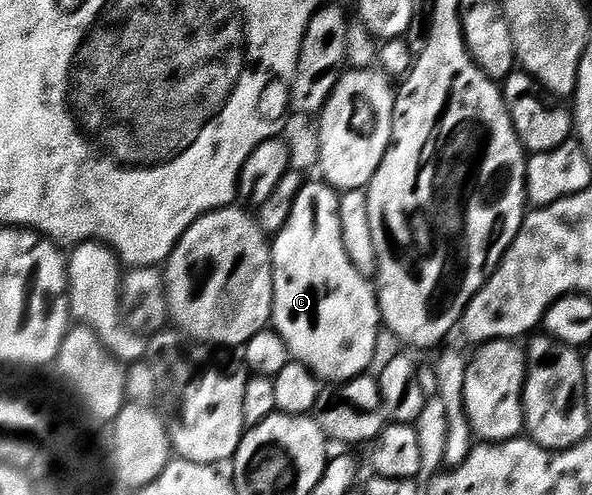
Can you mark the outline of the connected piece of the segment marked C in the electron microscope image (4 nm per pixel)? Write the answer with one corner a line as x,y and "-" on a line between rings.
306,180
302,184
299,195
295,199
295,207
291,207
291,219
287,219
285,226
276,233
271,241
271,252
273,255
273,319
272,328
281,336
283,343
289,349
290,358
298,365
313,372
313,376
325,383
340,383
350,381
356,377
370,372
369,364
373,361
373,356
377,353
377,336
383,333
381,309
377,306
377,294
374,286
365,278
361,272
347,259
347,251
343,247
343,235
339,227
339,203
341,198
338,190
324,180

